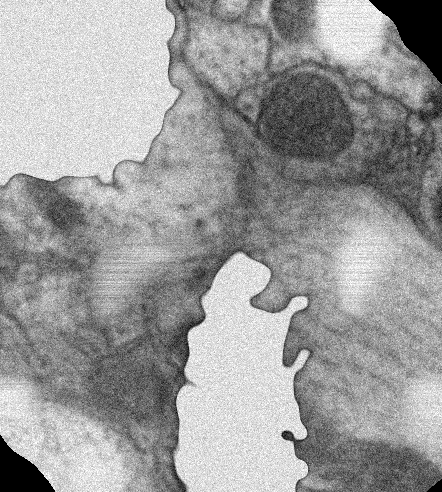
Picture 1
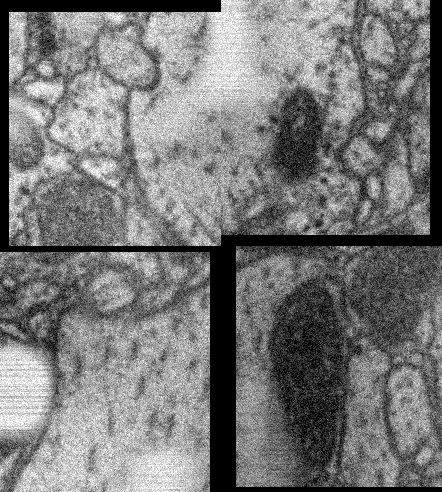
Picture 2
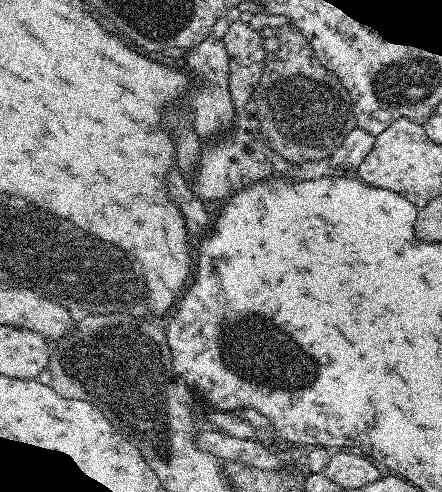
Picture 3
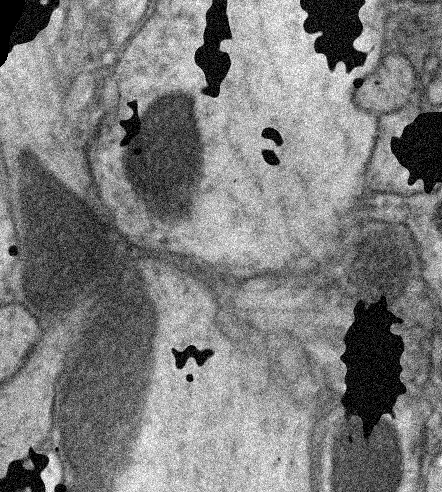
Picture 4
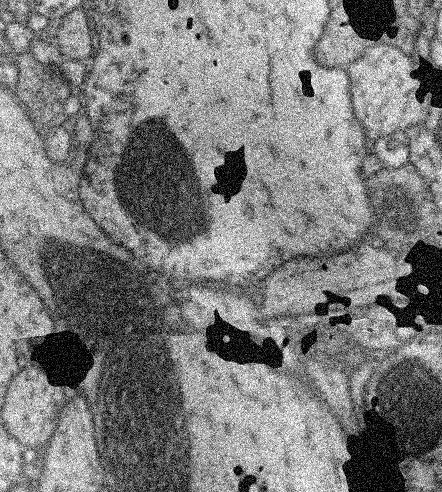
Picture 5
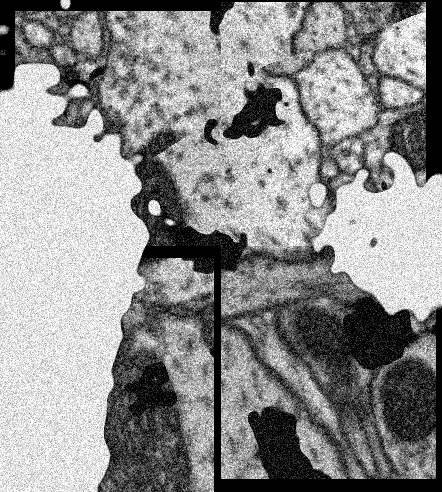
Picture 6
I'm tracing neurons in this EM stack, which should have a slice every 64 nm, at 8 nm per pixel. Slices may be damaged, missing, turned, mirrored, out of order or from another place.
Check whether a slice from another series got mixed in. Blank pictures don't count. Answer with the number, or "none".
none

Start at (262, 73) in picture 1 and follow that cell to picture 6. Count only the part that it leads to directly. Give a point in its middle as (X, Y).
(335, 93)

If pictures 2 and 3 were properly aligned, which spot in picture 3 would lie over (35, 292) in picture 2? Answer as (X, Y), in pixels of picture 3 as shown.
(243, 68)

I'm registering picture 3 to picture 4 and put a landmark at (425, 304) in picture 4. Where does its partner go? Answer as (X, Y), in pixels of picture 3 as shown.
(307, 51)

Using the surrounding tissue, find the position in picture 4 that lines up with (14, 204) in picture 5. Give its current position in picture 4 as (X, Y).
(21, 131)

